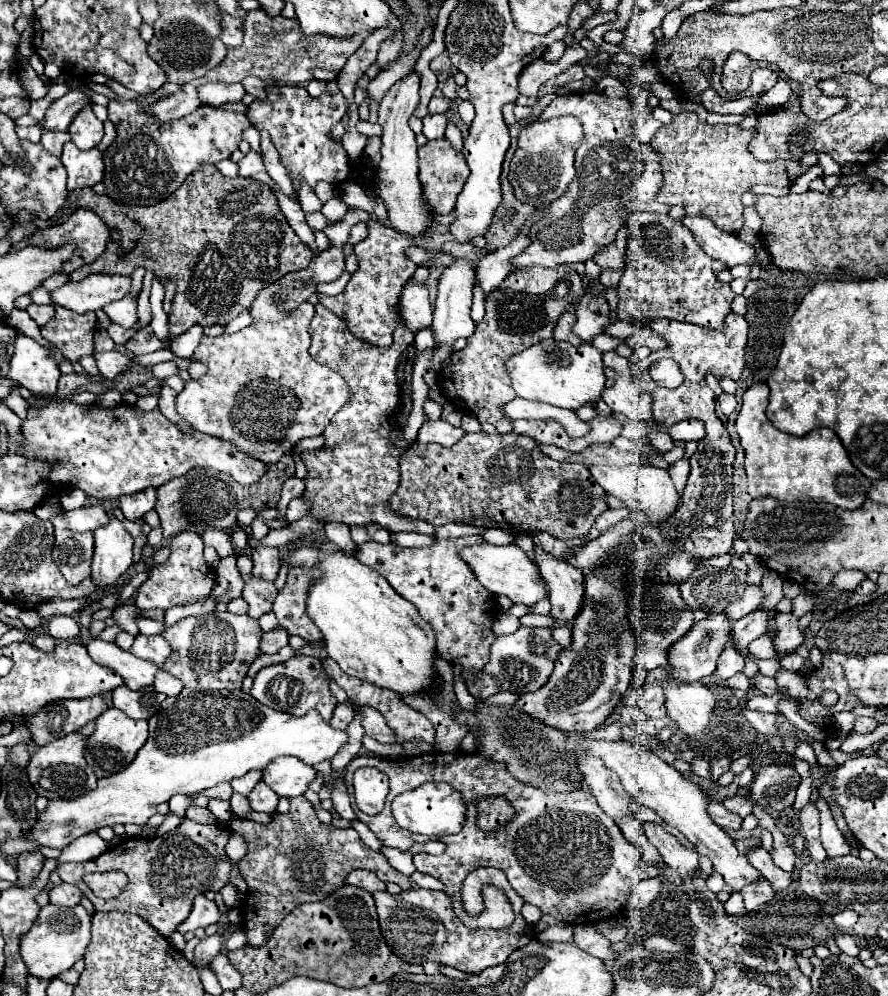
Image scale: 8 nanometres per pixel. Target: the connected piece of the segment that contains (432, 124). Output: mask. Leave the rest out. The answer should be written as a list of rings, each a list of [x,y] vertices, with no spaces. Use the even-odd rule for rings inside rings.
[[[445,114],[425,116],[423,118],[423,134],[427,136],[427,140],[431,140],[431,138],[443,138],[443,134],[445,134],[445,122],[447,122]]]

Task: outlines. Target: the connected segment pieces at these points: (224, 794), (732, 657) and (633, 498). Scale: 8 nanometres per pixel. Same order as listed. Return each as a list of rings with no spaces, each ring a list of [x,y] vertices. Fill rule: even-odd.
[[[221,782],[219,786],[213,786],[213,788],[205,790],[203,794],[205,794],[207,798],[219,798],[219,800],[229,800],[229,798],[231,798],[231,794],[233,794],[233,788],[231,788],[231,784],[227,784],[227,782]]]
[[[725,648],[723,654],[719,656],[719,662],[717,662],[717,670],[715,670],[715,674],[717,674],[719,678],[727,680],[727,678],[731,678],[733,674],[741,672],[743,666],[745,666],[743,656],[741,656],[735,648]]]
[[[593,466],[591,476],[595,482],[611,496],[619,498],[623,504],[629,506],[631,512],[643,512],[647,516],[647,524],[659,526],[667,518],[675,514],[681,504],[681,498],[673,486],[673,480],[665,468],[657,466]]]

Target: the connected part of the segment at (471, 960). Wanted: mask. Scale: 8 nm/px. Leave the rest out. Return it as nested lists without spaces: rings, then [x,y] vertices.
[[[483,867],[473,870],[461,888],[461,898],[465,912],[471,916],[477,916],[483,911],[483,898],[481,898],[481,888],[485,884],[495,884],[501,890],[505,890],[506,896],[511,902],[515,913],[515,922],[507,930],[471,930],[459,922],[451,908],[451,900],[445,892],[435,892],[435,890],[409,890],[401,892],[397,896],[389,892],[375,892],[375,906],[379,914],[379,924],[381,924],[381,934],[391,948],[395,956],[409,964],[423,964],[423,962],[439,962],[453,966],[465,974],[479,974],[489,966],[501,964],[507,960],[511,952],[517,948],[529,944],[535,938],[535,928],[527,924],[525,918],[521,916],[521,909],[524,900],[516,893],[507,882],[505,874],[493,867]]]

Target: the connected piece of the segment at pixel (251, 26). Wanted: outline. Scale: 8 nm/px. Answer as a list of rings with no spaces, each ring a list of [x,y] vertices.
[[[253,10],[247,14],[245,22],[245,38],[239,48],[229,48],[225,60],[209,72],[205,80],[209,82],[225,82],[235,84],[247,76],[259,76],[265,82],[285,82],[285,84],[301,84],[307,80],[335,80],[343,70],[347,58],[357,52],[363,40],[369,34],[359,34],[359,38],[327,38],[327,34],[313,34],[307,38],[303,30],[299,30],[297,20],[289,20],[283,16],[267,16],[263,10]]]

